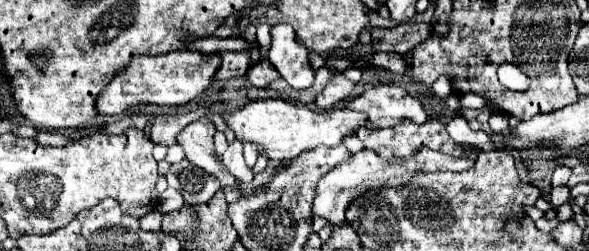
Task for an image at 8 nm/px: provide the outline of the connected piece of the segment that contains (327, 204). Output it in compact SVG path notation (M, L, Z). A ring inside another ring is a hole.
M421 147L411 157L385 159L371 149L363 149L363 151L355 153L351 161L339 163L333 171L329 171L327 175L323 175L319 179L319 183L315 187L317 195L313 199L313 215L319 215L319 217L327 219L331 225L341 225L345 221L345 211L349 209L349 205L355 203L367 191L379 191L383 187L403 187L403 185L409 183L411 175L415 175L417 171L445 171L445 169L447 171L465 171L465 169L475 165L479 153L481 153L481 149L473 147L471 155L467 153L467 157L465 155L463 157L453 157L453 155L445 155L445 153Z

